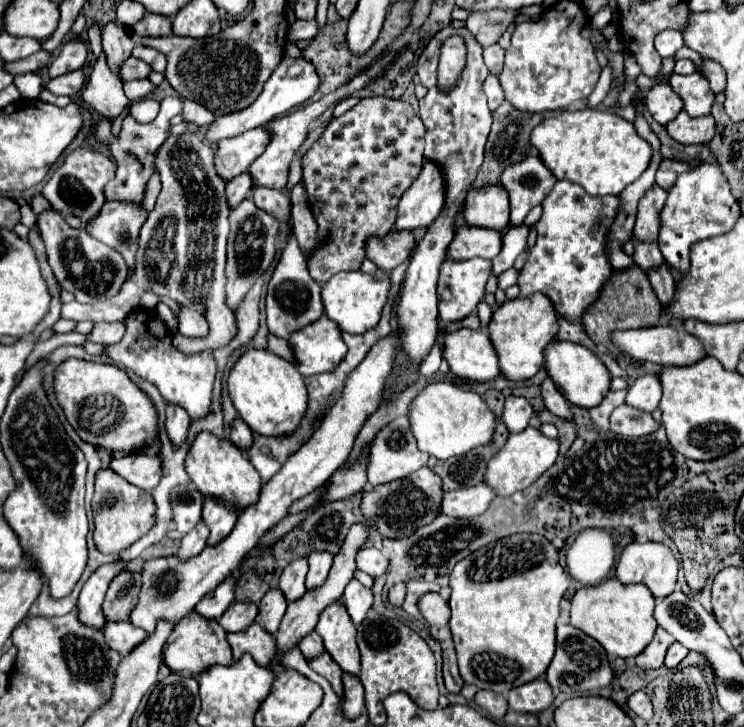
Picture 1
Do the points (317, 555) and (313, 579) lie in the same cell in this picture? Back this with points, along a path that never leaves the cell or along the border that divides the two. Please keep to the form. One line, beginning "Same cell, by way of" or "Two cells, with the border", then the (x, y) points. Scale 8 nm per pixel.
Same cell, by way of (315, 567)

